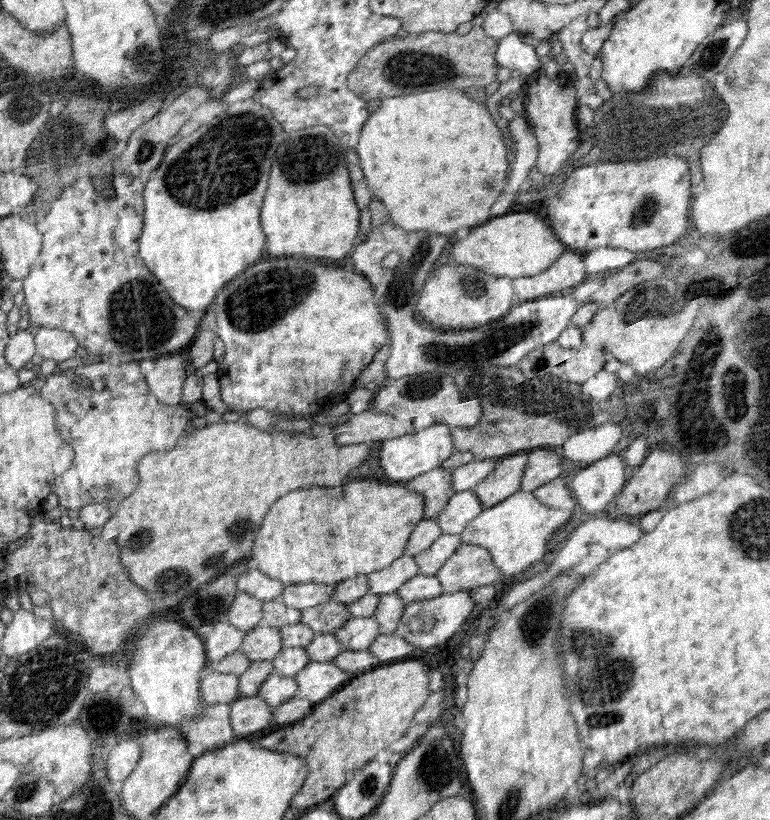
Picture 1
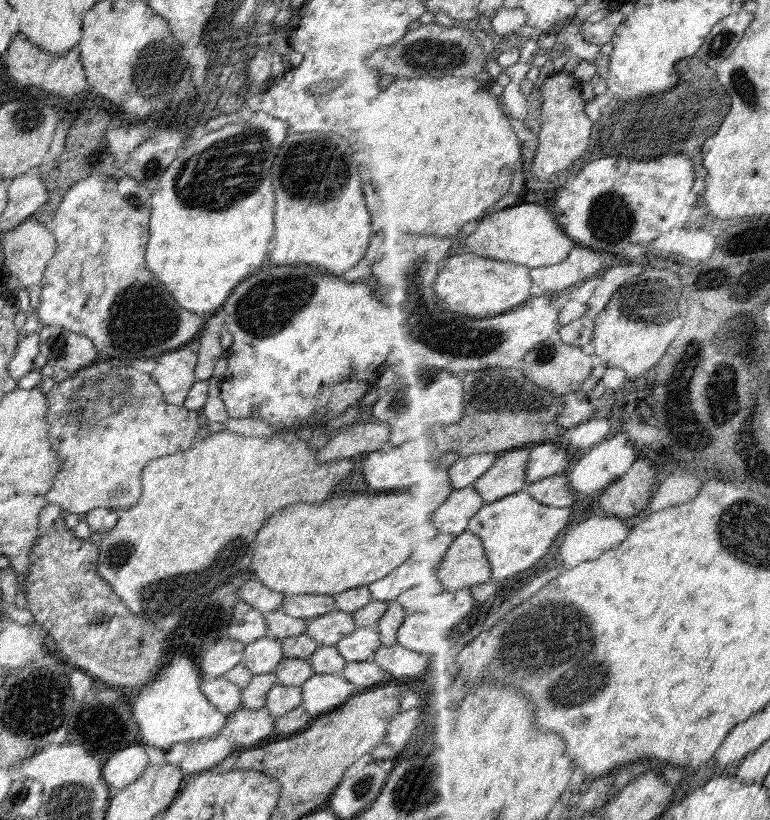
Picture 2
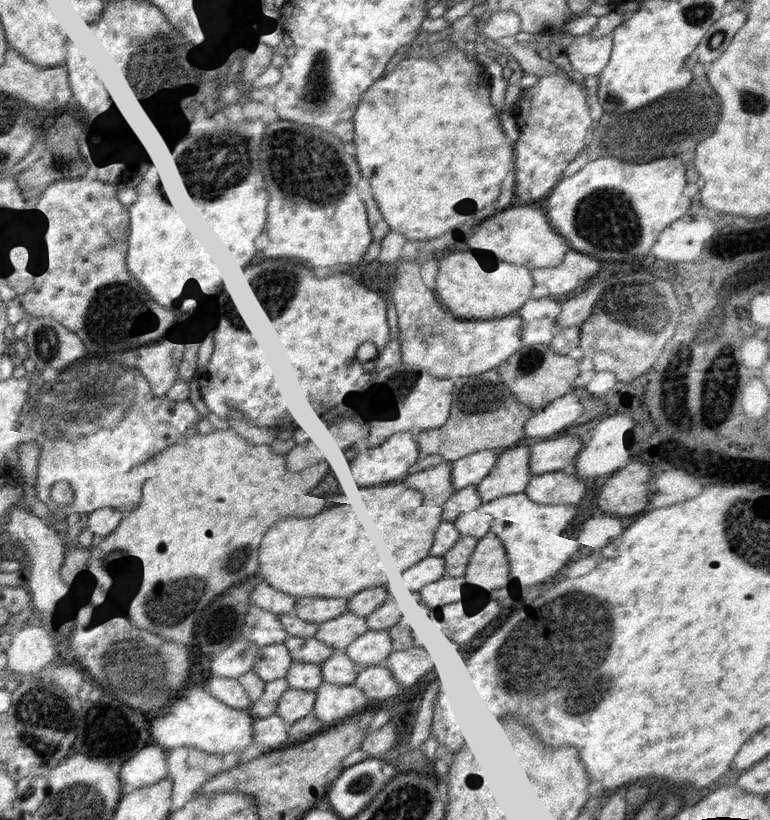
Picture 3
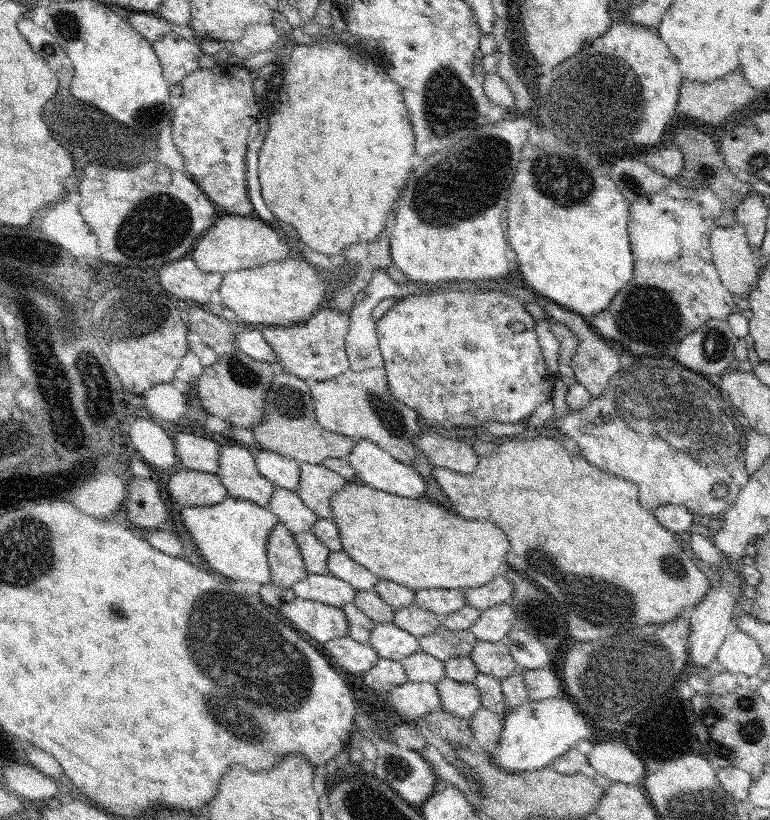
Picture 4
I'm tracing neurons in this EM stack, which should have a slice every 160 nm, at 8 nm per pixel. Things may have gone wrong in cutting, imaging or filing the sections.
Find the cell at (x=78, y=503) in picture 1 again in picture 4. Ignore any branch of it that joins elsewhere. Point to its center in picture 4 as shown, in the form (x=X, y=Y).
(x=666, y=429)

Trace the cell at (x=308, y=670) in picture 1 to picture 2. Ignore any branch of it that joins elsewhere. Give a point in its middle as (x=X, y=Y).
(x=324, y=693)

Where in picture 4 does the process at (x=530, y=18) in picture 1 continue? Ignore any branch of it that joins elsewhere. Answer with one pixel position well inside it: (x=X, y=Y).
(x=221, y=9)

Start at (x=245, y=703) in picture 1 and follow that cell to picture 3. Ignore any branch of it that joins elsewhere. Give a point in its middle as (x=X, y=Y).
(x=273, y=732)

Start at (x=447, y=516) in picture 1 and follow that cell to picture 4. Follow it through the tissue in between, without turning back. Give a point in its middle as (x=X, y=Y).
(x=292, y=515)

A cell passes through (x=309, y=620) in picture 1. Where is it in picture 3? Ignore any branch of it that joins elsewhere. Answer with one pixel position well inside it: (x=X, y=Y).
(x=339, y=633)

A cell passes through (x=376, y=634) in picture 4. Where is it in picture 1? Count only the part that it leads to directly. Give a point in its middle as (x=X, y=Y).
(x=358, y=634)

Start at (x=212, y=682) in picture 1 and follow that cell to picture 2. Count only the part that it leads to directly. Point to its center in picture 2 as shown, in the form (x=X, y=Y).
(x=223, y=694)

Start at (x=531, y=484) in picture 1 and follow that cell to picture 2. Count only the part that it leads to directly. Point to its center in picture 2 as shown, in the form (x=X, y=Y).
(x=546, y=460)

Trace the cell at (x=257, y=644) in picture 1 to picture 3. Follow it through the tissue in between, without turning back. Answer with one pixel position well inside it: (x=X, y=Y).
(x=272, y=662)

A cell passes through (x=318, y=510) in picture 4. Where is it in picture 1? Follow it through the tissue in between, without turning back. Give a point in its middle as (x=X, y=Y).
(x=438, y=487)

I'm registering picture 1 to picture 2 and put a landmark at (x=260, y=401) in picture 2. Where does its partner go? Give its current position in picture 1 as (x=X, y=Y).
(x=250, y=400)

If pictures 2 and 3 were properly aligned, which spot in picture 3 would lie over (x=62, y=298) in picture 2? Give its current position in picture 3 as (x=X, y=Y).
(x=48, y=292)

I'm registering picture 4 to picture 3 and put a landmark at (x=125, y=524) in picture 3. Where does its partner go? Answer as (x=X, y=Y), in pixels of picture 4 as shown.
(x=651, y=519)

